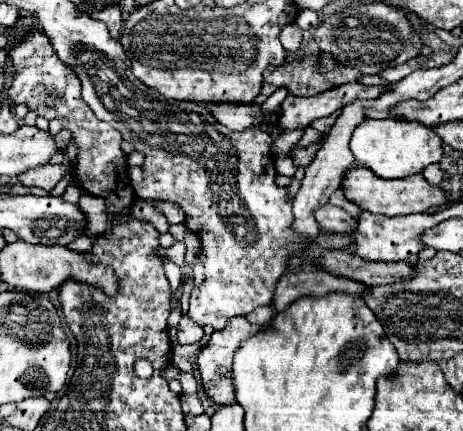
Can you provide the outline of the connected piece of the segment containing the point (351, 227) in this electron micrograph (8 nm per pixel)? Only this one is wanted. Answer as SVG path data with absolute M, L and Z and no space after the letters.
M325 204L315 212L315 218L319 226L325 232L355 232L357 230L357 220L351 218L343 208L337 208L333 204Z

